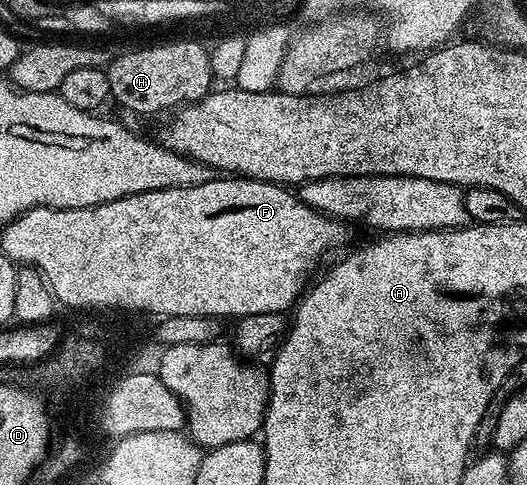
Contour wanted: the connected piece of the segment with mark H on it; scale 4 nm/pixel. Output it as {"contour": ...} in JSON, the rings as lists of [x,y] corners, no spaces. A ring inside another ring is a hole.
{"contour":[[[170,41],[167,45],[150,45],[147,49],[134,49],[131,53],[120,54],[119,57],[117,54],[110,64],[105,66],[110,96],[115,102],[118,100],[124,108],[131,109],[134,113],[143,113],[146,117],[152,116],[153,113],[162,113],[165,109],[174,111],[183,105],[195,104],[212,89],[210,56],[207,46],[202,46],[198,41]]]}

